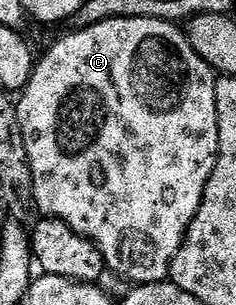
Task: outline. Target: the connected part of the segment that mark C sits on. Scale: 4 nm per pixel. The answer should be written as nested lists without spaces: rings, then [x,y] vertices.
[[[134,17],[133,19],[111,19],[110,21],[102,21],[98,25],[72,29],[69,32],[69,35],[62,36],[41,59],[39,56],[38,62],[33,66],[30,81],[24,86],[24,90],[16,103],[16,121],[22,129],[22,137],[24,138],[26,153],[28,154],[28,164],[32,170],[32,202],[35,210],[40,210],[41,212],[39,214],[41,216],[63,221],[75,235],[81,235],[84,239],[91,239],[97,249],[104,254],[105,268],[111,274],[113,271],[114,274],[121,275],[124,279],[129,279],[129,284],[139,285],[141,283],[165,282],[169,278],[172,270],[174,257],[178,253],[180,246],[184,244],[184,238],[188,232],[190,221],[194,221],[194,217],[198,213],[198,205],[202,205],[204,190],[210,181],[210,177],[214,173],[214,165],[220,152],[218,149],[218,113],[216,112],[216,81],[218,76],[210,65],[206,65],[206,61],[202,61],[202,57],[198,57],[198,53],[194,53],[192,43],[188,39],[187,34],[177,24],[168,23],[164,19],[143,19],[142,17]]]

